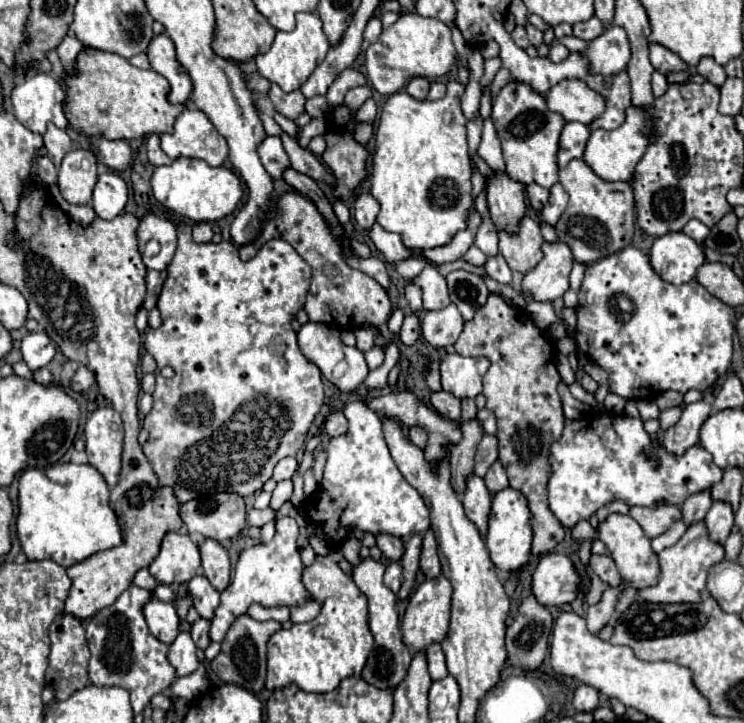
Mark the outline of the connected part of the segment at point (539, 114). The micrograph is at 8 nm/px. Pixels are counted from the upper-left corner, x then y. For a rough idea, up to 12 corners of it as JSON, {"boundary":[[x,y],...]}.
{"boundary":[[530,85],[492,103],[508,177],[550,189],[566,121]]}

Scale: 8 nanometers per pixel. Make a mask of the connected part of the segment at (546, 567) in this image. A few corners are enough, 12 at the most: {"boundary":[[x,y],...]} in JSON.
{"boundary":[[560,553],[540,557],[532,593],[544,607],[576,599],[580,577]]}

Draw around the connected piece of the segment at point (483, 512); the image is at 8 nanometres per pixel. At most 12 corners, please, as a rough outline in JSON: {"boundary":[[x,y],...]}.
{"boundary":[[468,475],[462,505],[486,533],[492,495],[478,475]]}

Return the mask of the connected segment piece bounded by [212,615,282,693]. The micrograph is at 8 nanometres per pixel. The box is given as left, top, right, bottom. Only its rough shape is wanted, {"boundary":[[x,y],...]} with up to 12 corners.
{"boundary":[[240,615],[212,671],[260,693],[266,643],[282,625]]}

